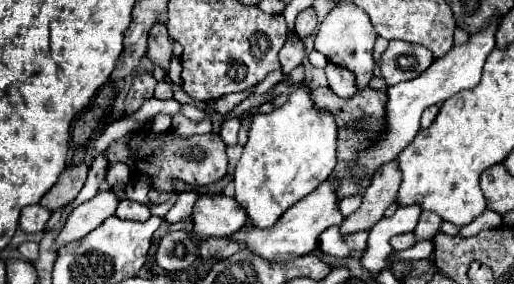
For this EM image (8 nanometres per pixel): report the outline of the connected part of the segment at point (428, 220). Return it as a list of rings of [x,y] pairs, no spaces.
[[[423,211],[419,223],[417,223],[415,231],[413,231],[415,239],[417,239],[417,241],[431,241],[431,239],[437,235],[441,223],[443,223],[443,219],[441,219],[437,213],[433,213],[433,211]]]

